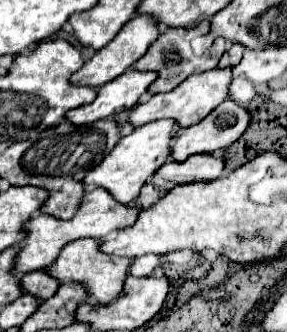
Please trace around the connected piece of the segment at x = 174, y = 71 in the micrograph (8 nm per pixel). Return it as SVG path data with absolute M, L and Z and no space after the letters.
M202 21L200 25L196 27L168 27L160 37L158 41L152 43L152 47L146 51L146 55L136 61L134 69L140 69L140 71L158 71L158 79L152 83L150 91L152 93L162 93L162 91L172 91L174 87L178 87L182 81L186 81L190 75L194 73L202 73L202 71L208 71L208 69L214 69L222 57L222 53L226 51L226 41L220 37L212 43L212 47L208 51L204 51L200 57L192 53L190 49L190 41L198 35L206 35L210 29L210 21Z

